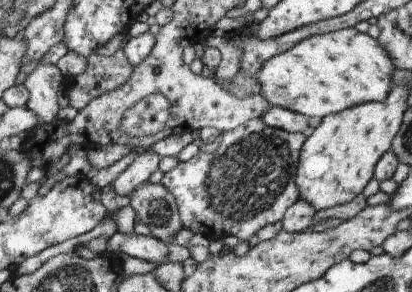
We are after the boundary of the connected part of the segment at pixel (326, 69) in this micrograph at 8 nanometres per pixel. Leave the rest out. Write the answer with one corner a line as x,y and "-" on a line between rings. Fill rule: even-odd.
353,26
333,32
310,36
290,49
262,62
255,73
259,94
270,106
278,106
307,117
322,119
325,115
366,102
381,102
391,88
390,75
394,69
389,54
374,38
358,32

